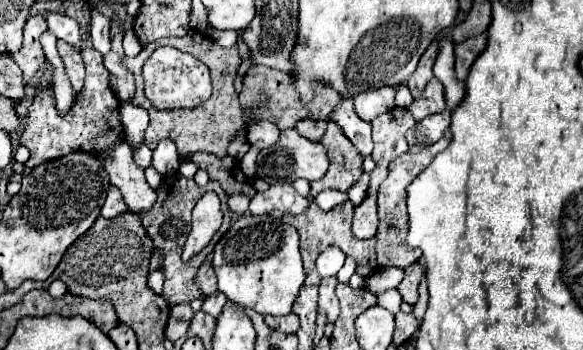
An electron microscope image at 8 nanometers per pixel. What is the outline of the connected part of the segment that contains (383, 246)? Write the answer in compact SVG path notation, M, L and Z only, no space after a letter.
M446 132L434 146L424 148L420 154L410 154L406 152L404 156L398 156L396 160L392 160L390 164L390 172L386 176L386 180L380 184L378 190L378 218L380 218L380 226L378 226L378 264L380 266L396 266L396 268L406 268L410 264L414 264L420 258L420 248L412 248L406 244L406 234L408 234L408 214L406 214L406 186L424 170L432 164L432 160L436 158L438 152L442 152L448 144L450 144L450 134Z

